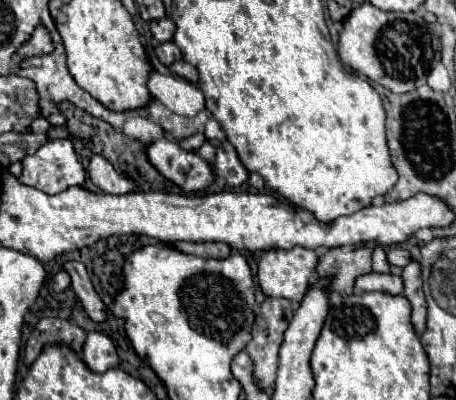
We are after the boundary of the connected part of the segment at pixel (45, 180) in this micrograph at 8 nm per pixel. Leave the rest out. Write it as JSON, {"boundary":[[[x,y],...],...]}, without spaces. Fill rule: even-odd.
{"boundary":[[[51,139],[39,147],[37,153],[23,159],[23,173],[19,181],[23,185],[55,195],[73,185],[83,187],[85,169],[79,163],[69,139]]]}

